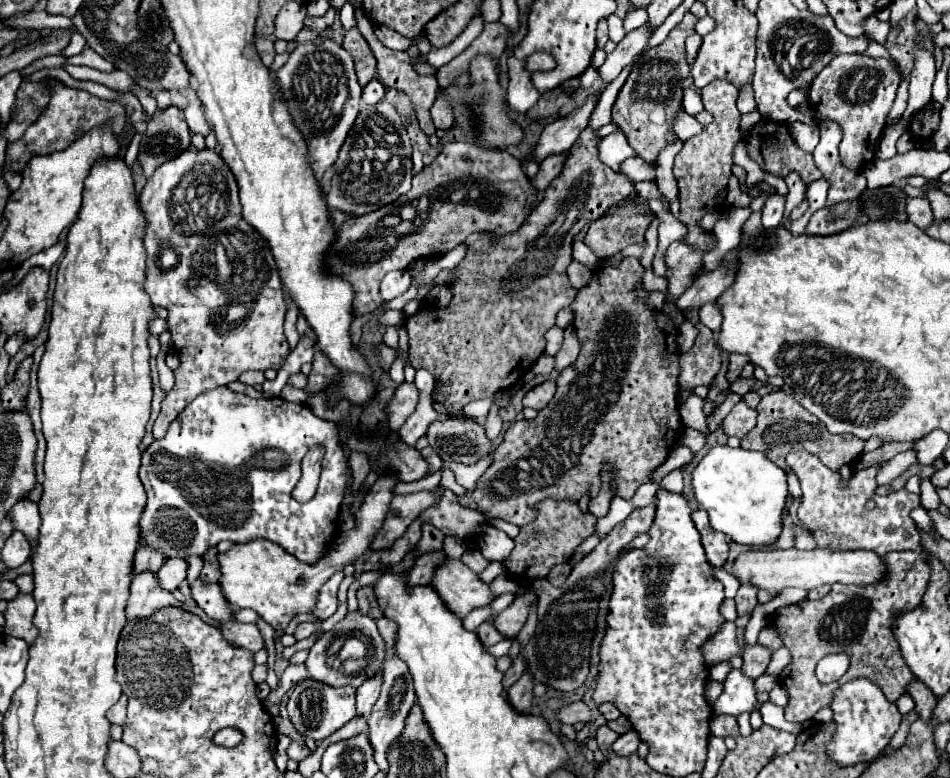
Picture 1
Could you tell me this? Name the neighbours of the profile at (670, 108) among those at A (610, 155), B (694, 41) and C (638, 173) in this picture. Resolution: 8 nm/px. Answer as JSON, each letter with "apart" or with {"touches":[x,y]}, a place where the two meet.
{"A":{"touches":[628,141]},"B":{"touches":[685,48]},"C":{"touches":[644,160]}}

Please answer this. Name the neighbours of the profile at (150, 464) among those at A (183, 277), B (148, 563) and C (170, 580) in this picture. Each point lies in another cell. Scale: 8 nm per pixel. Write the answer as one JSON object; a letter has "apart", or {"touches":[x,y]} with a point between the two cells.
{"A":{"touches":[185,408]},"B":{"touches":[154,547]},"C":{"touches":[177,556]}}

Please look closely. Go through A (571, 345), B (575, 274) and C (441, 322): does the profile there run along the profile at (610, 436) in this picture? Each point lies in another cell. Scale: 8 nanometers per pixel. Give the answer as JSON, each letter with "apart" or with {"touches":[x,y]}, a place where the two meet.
{"A":{"touches":[579,347]},"B":{"touches":[587,284]},"C":{"touches":[574,297]}}

